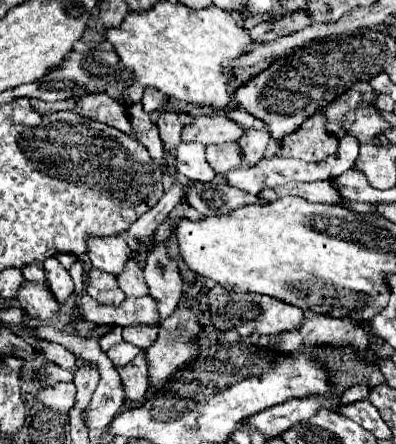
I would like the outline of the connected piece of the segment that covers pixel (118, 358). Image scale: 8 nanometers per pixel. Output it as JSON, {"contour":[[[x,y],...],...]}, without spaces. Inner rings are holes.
{"contour":[[[121,342],[121,344],[115,344],[111,346],[105,354],[109,356],[109,360],[115,364],[115,366],[125,366],[127,362],[131,362],[141,350],[133,344],[127,344],[127,342]]]}

